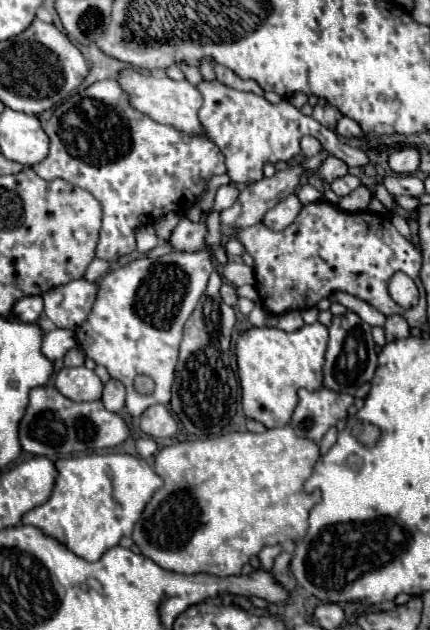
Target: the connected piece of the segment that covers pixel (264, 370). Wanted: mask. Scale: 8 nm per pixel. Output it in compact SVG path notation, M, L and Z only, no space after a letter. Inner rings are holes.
M318 321L312 325L304 325L292 333L286 333L276 327L272 327L272 329L252 327L246 333L242 333L236 341L236 361L238 361L238 377L240 377L240 385L242 385L242 409L244 409L246 417L264 423L268 429L286 427L294 413L294 407L298 403L298 389L314 391L314 389L322 387L316 373L320 373L320 369L322 369L326 347L328 347L328 327Z

